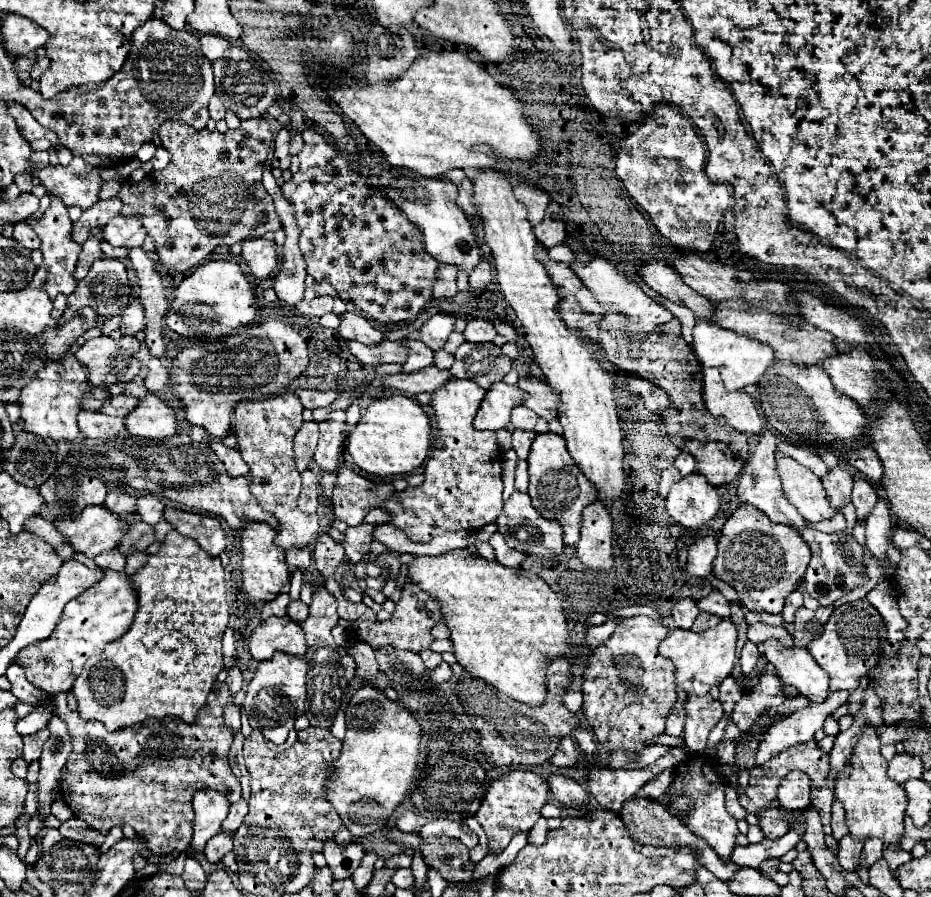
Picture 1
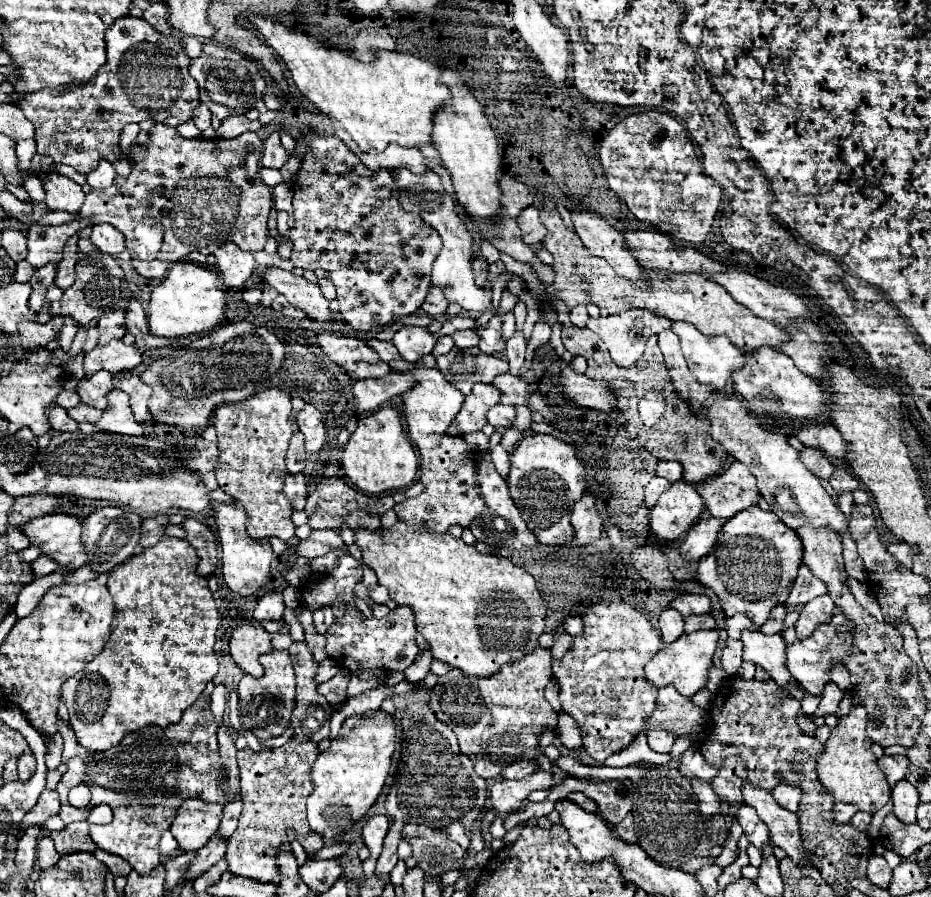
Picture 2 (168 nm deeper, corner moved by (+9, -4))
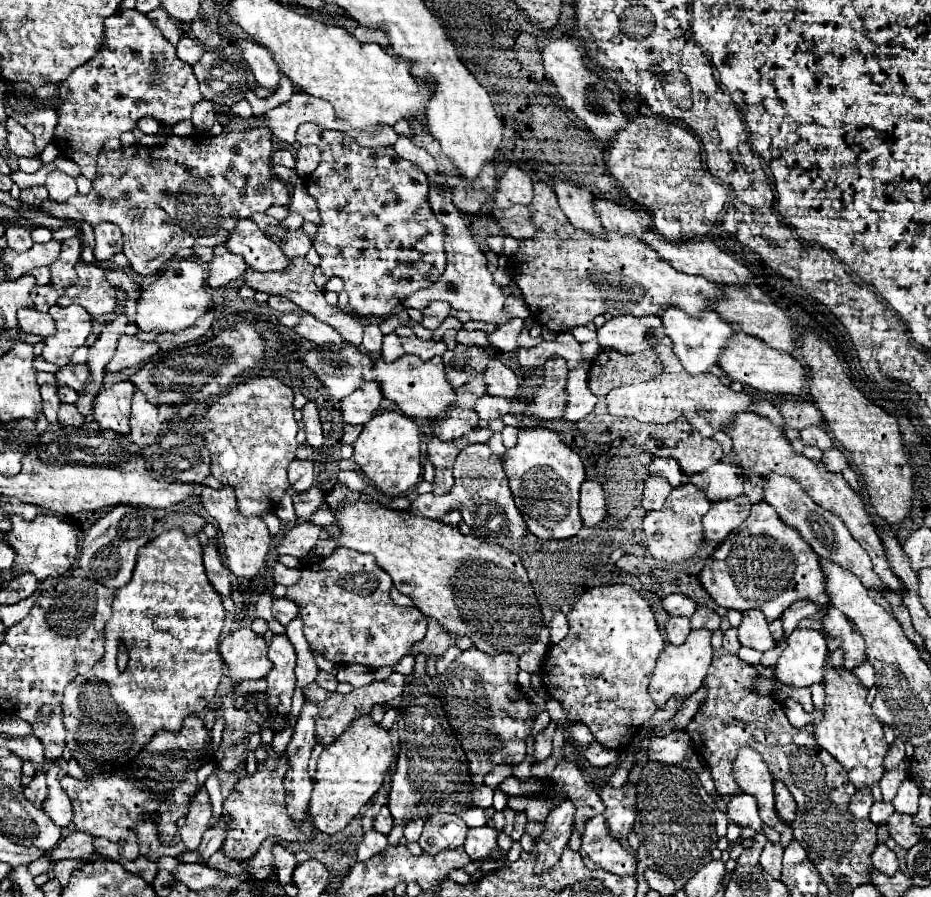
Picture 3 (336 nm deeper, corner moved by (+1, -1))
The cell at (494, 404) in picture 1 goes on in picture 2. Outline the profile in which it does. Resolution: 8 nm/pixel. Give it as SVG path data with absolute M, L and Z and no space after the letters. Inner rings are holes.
M473 384L473 390L469 396L465 396L463 408L459 410L459 416L449 426L451 436L463 436L467 432L481 430L487 420L485 414L491 406L499 404L501 392L495 390L491 384Z

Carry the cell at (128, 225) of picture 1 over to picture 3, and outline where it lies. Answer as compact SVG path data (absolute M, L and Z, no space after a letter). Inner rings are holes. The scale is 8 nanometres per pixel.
M99 223L95 227L95 257L99 261L109 259L123 251L123 233L117 225L111 223Z

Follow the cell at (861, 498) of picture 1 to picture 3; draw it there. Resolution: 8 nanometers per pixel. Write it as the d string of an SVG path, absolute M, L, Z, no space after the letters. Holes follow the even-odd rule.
M835 447L829 449L827 453L823 453L823 463L825 463L827 471L831 471L831 473L843 473L843 469L849 467L845 455Z

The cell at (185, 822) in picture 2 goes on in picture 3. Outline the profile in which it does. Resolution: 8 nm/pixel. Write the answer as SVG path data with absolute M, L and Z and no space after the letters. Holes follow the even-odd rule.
M201 789L191 799L191 807L185 817L185 825L179 829L179 835L187 849L197 849L201 845L201 839L209 825L209 819L211 819L209 793L205 789Z

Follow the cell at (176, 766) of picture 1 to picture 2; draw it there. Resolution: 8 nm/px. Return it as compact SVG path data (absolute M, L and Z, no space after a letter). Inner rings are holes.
M191 706L185 712L185 722L171 728L151 726L131 732L119 746L105 752L89 752L81 748L71 726L61 720L57 724L65 740L63 762L67 764L67 772L57 784L57 794L61 798L59 818L67 824L87 820L91 808L109 804L113 810L113 822L109 826L93 826L91 838L101 850L127 860L139 874L149 874L157 864L161 864L161 834L173 824L183 800L201 798L217 804L225 802L225 794L221 792L223 772L217 748L217 726L211 710ZM77 784L85 784L91 790L91 802L87 808L73 808L67 802L69 790Z

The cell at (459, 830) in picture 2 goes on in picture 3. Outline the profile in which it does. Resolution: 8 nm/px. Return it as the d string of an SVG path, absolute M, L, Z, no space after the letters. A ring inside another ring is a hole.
M497 811L493 817L494 827L477 827L477 829L469 829L467 841L465 841L465 851L477 859L485 859L493 847L497 845L497 835L499 835L506 823L506 819L502 811Z

